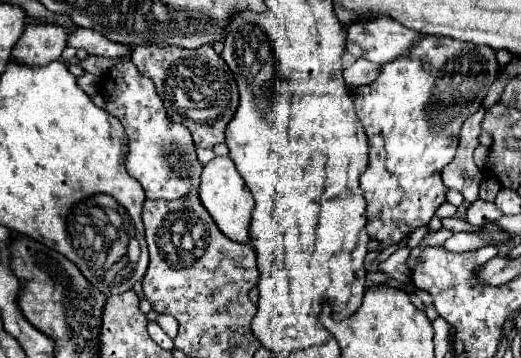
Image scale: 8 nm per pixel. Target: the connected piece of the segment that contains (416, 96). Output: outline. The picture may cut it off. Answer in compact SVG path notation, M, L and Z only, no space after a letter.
M426 35L416 47L412 47L408 55L386 63L374 83L350 89L356 115L362 121L370 143L370 163L360 177L360 189L364 191L364 199L368 203L366 231L380 243L380 249L400 243L414 229L428 225L436 209L446 201L446 187L442 183L440 171L446 163L450 163L450 159L454 159L458 147L458 131L462 123L482 105L486 91L490 89L490 83L494 83L496 71L500 67L496 61L496 51L486 49L484 53L482 49L482 55L486 57L446 59L446 49L442 47L438 51L438 41L432 41Z

